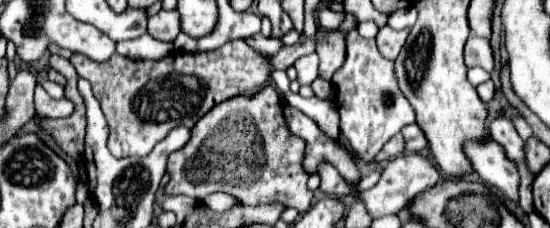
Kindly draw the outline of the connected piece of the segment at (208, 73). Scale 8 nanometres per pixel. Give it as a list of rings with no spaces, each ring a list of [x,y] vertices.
[[[316,38],[302,40],[294,46],[284,46],[276,56],[264,60],[256,50],[252,50],[246,40],[230,40],[212,52],[172,52],[162,60],[132,62],[120,54],[112,60],[96,64],[86,56],[72,54],[70,62],[78,76],[92,84],[92,92],[102,106],[108,120],[110,138],[108,148],[116,158],[124,156],[146,156],[156,142],[160,142],[172,128],[186,126],[192,128],[210,108],[216,104],[238,96],[258,92],[270,78],[270,70],[286,70],[300,56],[314,52]]]

